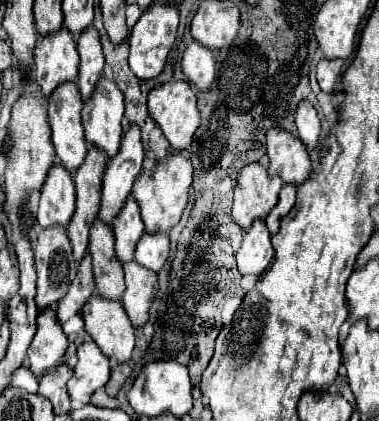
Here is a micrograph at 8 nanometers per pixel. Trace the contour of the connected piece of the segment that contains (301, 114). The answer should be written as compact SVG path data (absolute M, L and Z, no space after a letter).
M301 100L295 108L295 126L297 126L297 134L299 138L307 144L307 146L315 146L319 140L319 132L321 132L321 124L317 118L317 112L313 108L311 102Z

